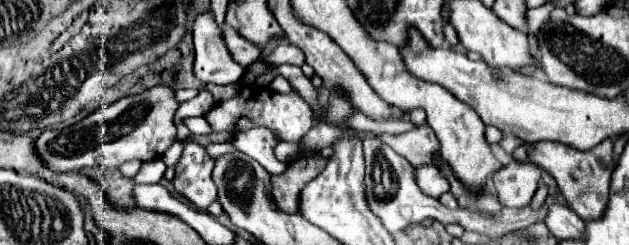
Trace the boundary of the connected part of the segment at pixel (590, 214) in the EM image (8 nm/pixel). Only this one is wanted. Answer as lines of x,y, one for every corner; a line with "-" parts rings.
611,139
601,141
589,151
577,151
569,145
555,143
555,141
539,141
529,151
529,161
533,161
535,165
539,165
541,169
549,171
555,177
561,193
565,195
565,199
569,199
571,209
575,209
577,215
581,215
581,219
595,221
605,215
607,203
609,203
609,181
613,173
613,141

